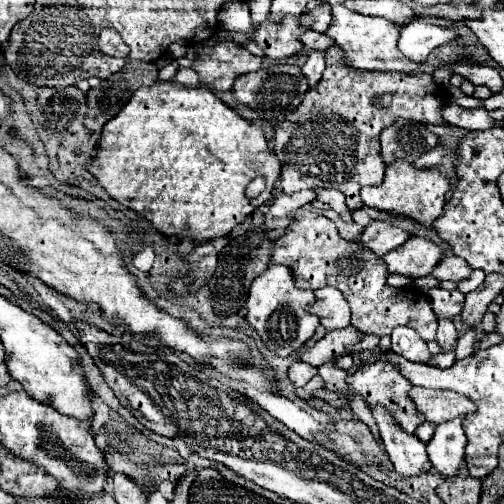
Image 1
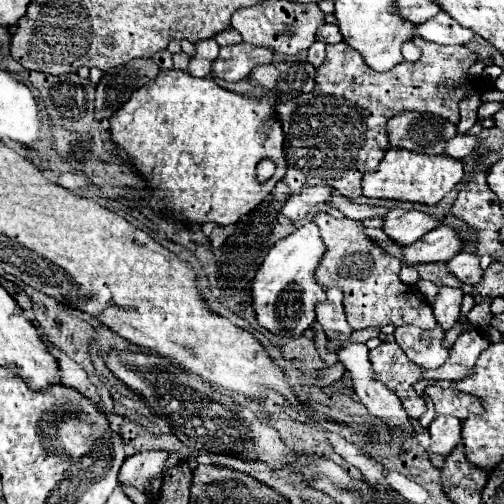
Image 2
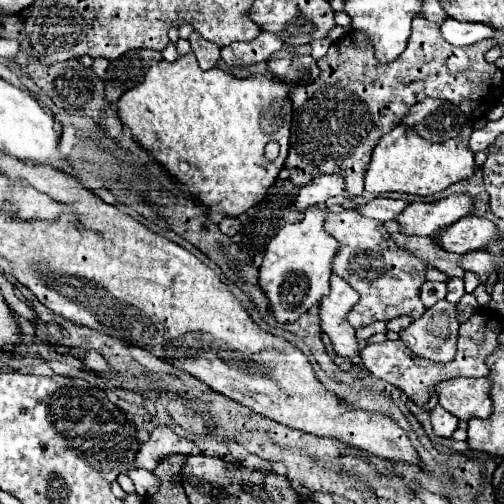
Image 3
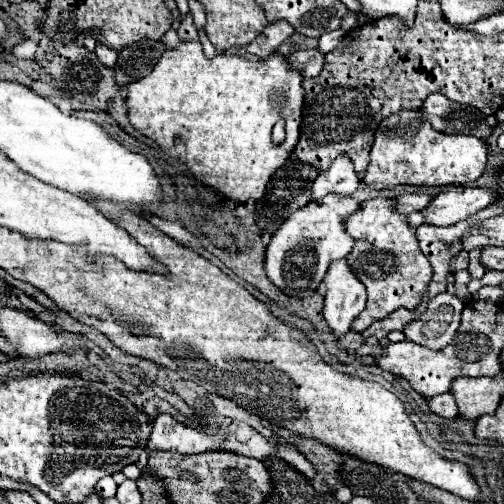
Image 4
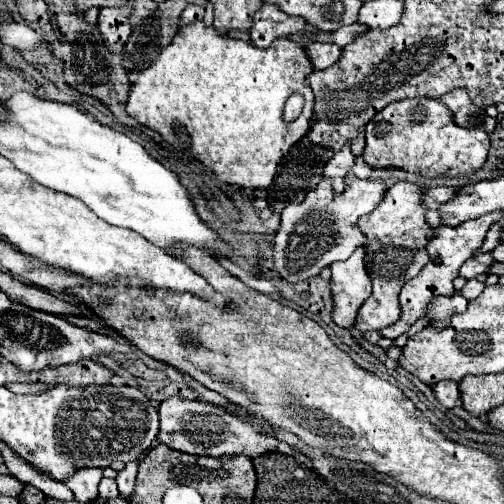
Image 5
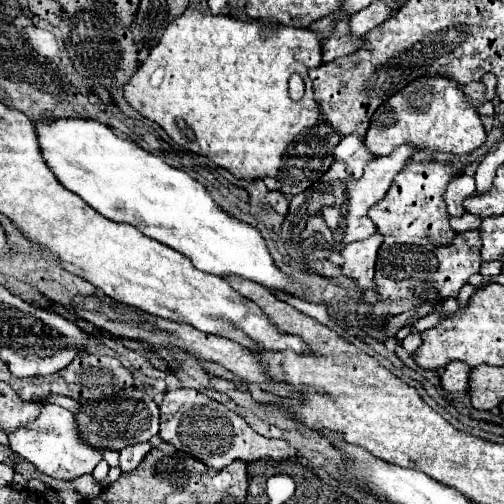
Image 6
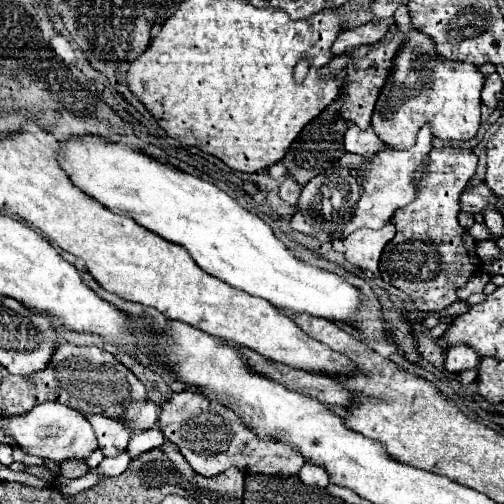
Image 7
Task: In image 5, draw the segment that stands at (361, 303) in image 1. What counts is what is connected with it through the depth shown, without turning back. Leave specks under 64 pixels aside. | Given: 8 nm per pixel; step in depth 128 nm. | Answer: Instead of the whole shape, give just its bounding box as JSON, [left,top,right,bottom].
[356,182,432,332]

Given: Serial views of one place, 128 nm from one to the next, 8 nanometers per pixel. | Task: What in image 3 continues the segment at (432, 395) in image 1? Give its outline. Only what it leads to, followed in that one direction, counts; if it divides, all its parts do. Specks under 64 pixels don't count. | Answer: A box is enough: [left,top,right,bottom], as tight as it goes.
[436,378,492,420]

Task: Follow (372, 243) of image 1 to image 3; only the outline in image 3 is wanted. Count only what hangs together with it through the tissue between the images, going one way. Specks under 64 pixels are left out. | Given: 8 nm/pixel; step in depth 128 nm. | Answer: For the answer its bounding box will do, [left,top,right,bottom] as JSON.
[396,194,472,236]

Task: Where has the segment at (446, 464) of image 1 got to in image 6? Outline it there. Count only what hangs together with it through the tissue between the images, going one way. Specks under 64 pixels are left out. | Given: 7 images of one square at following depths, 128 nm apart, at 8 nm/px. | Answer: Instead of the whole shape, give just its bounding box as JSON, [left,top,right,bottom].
[440,362,468,392]

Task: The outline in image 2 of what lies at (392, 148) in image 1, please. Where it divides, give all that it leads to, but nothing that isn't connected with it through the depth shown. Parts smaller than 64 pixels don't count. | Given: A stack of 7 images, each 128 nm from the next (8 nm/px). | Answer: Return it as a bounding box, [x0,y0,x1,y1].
[386,112,456,154]

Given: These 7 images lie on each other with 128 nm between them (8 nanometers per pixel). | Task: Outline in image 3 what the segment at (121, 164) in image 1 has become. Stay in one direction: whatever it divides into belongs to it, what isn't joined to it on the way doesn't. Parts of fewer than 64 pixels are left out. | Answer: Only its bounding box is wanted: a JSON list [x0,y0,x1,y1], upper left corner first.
[116,54,292,216]

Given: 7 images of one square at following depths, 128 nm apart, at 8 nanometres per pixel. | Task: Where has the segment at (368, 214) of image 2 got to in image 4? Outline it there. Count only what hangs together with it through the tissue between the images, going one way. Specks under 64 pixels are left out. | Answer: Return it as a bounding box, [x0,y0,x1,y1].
[396,194,432,214]

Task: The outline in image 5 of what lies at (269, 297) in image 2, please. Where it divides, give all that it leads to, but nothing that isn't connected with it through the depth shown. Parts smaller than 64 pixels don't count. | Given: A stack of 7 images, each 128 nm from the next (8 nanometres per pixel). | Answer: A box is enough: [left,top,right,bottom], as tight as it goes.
[274,180,386,284]

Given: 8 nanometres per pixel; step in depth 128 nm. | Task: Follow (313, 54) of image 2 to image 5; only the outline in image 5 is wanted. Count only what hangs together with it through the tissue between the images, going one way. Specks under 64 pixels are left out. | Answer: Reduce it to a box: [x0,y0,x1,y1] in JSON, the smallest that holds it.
[332,24,366,48]

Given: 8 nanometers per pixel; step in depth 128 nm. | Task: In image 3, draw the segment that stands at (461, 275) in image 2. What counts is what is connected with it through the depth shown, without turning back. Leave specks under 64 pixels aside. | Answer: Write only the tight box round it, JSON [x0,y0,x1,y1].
[460,250,498,293]

